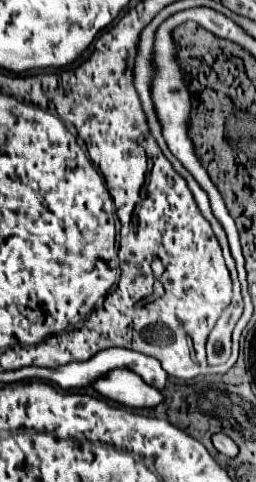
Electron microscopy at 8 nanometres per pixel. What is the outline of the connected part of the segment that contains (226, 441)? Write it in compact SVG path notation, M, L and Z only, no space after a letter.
M217 432L217 434L215 434L213 446L215 446L221 454L225 454L225 456L237 456L237 452L239 452L237 444L235 444L227 434L223 434L223 432Z

